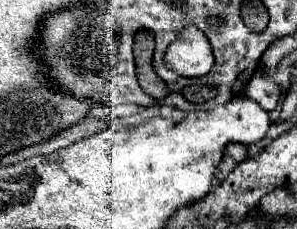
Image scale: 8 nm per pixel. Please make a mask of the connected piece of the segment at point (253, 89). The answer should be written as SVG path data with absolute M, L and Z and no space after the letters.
M253 76L247 86L247 96L259 102L263 110L269 110L269 106L277 106L279 100L279 86L265 76Z

